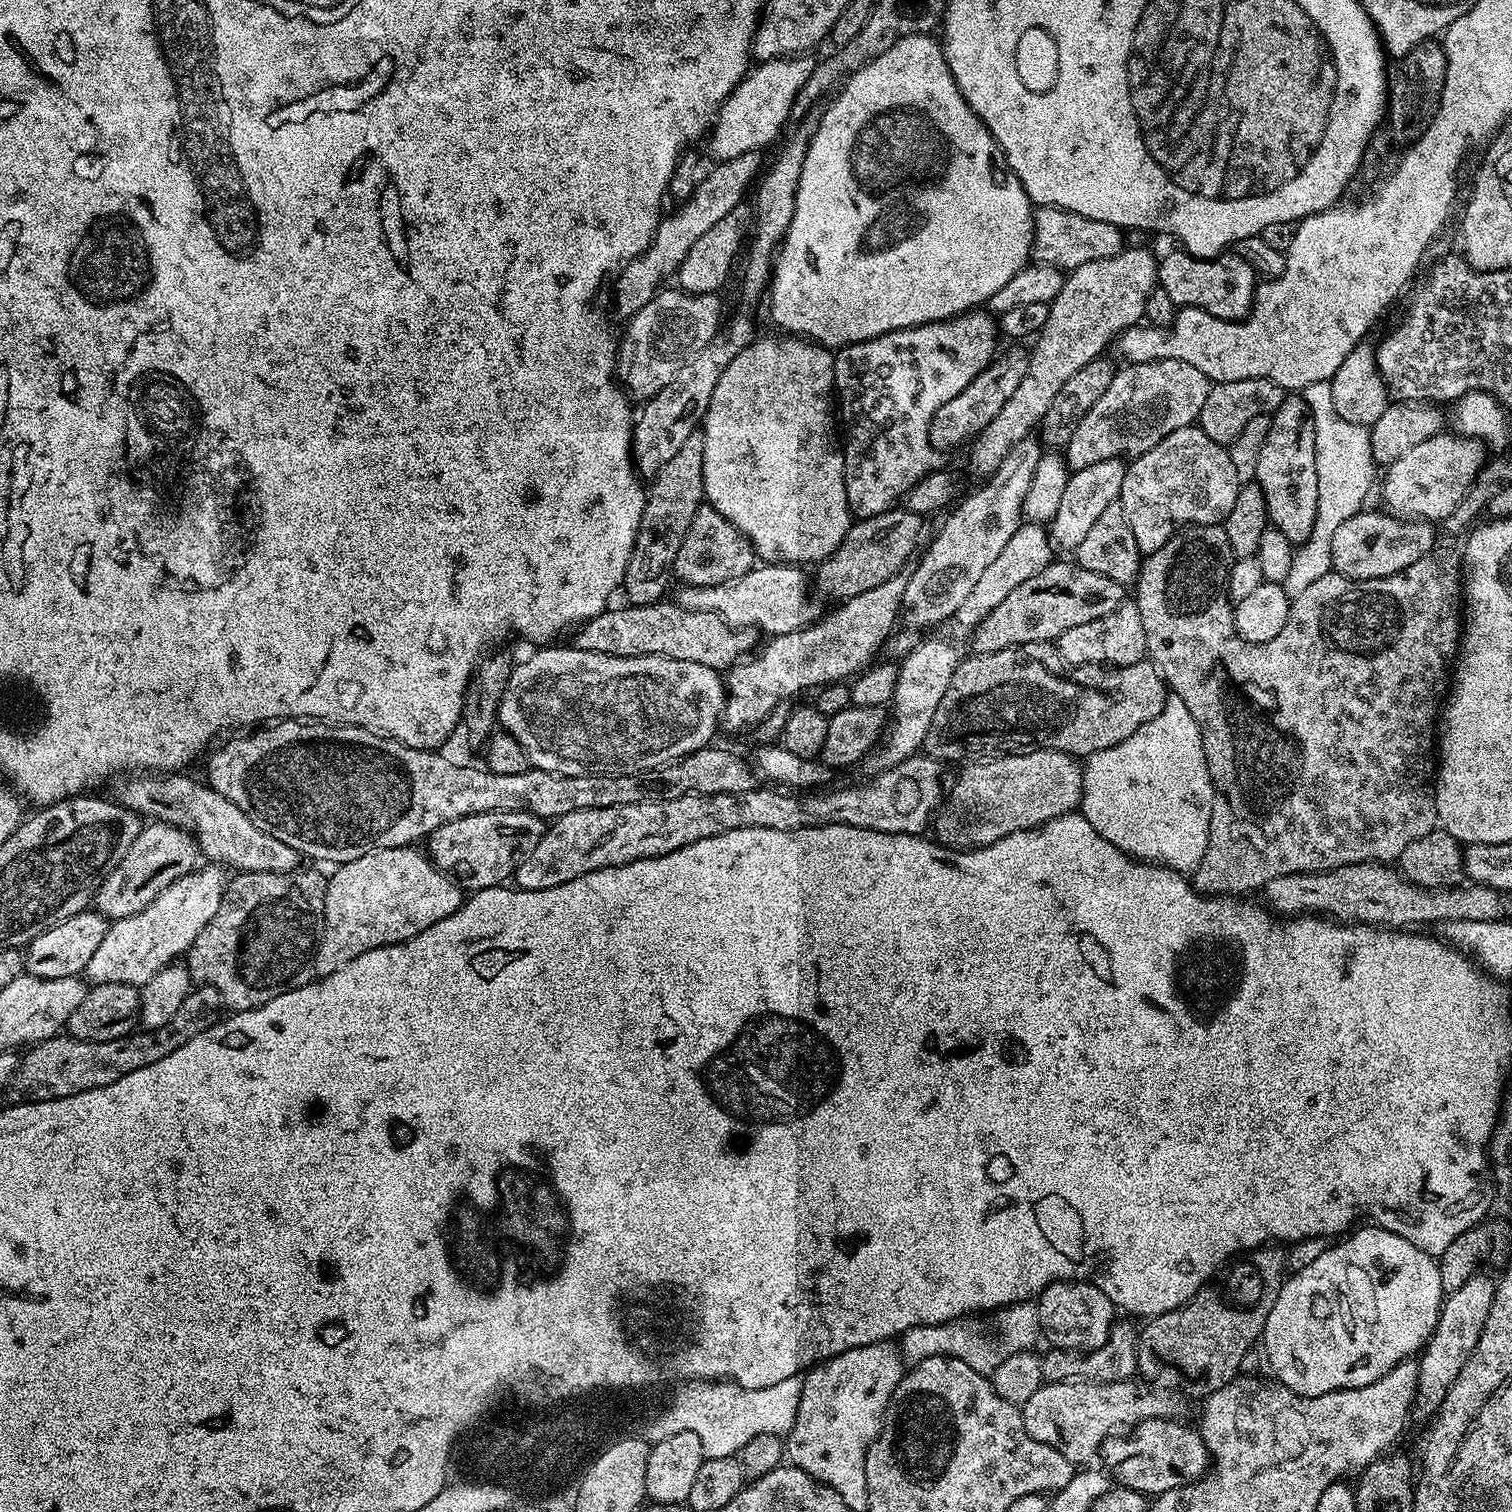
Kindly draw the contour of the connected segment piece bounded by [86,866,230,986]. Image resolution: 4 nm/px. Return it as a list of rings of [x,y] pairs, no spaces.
[[[204,867],[208,868],[187,872],[166,886],[166,890],[162,890],[162,894],[158,894],[158,898],[154,898],[146,910],[130,914],[130,918],[111,921],[106,938],[102,938],[98,950],[94,950],[90,958],[86,969],[87,979],[92,984],[122,982],[139,986],[150,982],[150,978],[154,978],[154,974],[162,971],[167,964],[183,957],[194,938],[202,934],[206,922],[218,914],[224,890],[230,883],[223,867]]]

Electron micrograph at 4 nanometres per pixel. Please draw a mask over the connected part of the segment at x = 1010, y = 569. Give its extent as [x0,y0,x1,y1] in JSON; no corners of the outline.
[954,522,1054,630]

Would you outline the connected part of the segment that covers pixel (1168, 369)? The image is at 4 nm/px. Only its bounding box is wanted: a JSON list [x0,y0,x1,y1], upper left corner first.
[1066,360,1210,470]

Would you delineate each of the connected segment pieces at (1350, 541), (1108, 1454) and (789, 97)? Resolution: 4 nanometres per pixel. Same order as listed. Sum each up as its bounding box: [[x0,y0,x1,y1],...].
[[1330,510,1436,580],[1098,1418,1210,1498],[707,54,813,162]]

